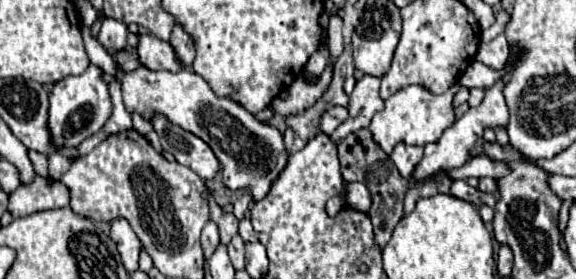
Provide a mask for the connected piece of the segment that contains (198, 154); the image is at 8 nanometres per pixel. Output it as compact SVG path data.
M153 118L153 128L161 138L163 150L171 152L179 164L197 172L205 182L217 176L221 164L199 136L189 134L179 126L171 126L167 118Z

